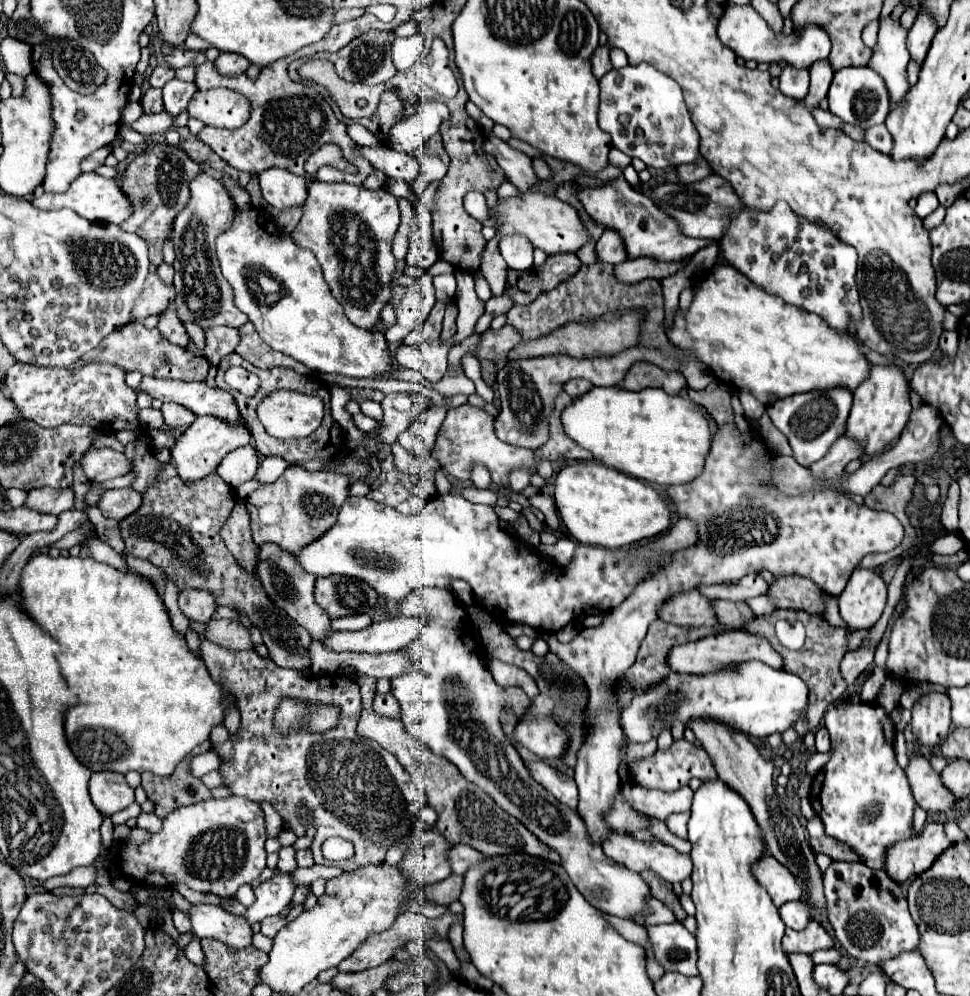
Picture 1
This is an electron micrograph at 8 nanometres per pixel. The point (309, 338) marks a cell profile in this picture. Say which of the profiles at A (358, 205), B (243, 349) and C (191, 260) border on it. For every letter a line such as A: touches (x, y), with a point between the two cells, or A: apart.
A: touches (327, 285)
B: touches (277, 350)
C: touches (223, 274)

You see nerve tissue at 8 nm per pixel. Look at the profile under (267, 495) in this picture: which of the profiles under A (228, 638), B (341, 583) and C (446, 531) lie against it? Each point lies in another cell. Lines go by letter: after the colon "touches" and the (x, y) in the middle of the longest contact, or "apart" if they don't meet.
A: apart
B: apart
C: touches (327, 530)

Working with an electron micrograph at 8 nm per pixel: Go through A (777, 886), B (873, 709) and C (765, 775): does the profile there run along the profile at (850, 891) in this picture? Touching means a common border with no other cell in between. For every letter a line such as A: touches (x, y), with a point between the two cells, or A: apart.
A: apart
B: touches (872, 867)
C: touches (824, 896)

